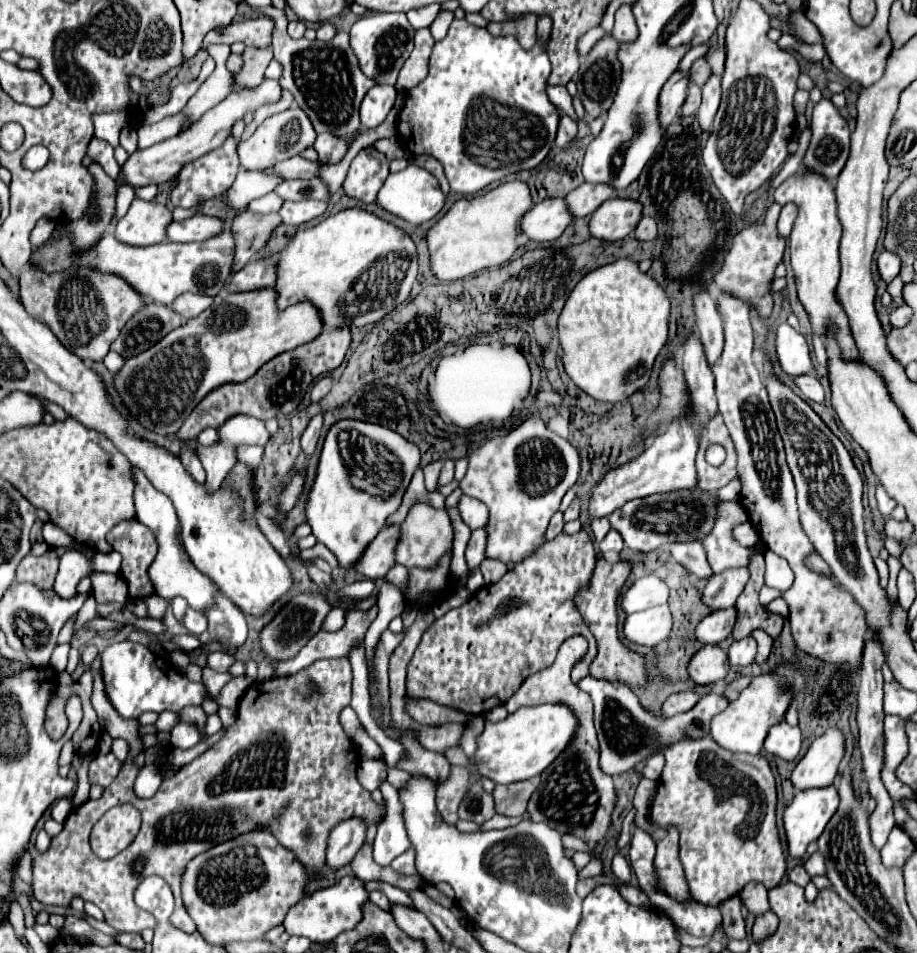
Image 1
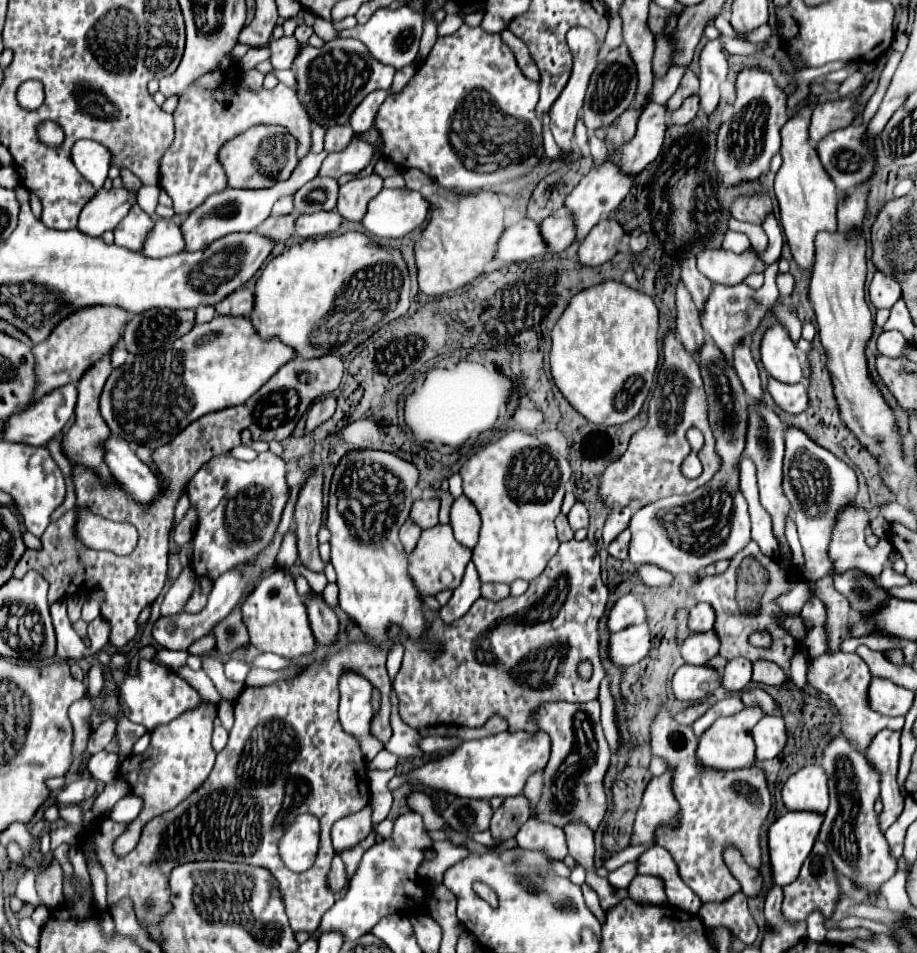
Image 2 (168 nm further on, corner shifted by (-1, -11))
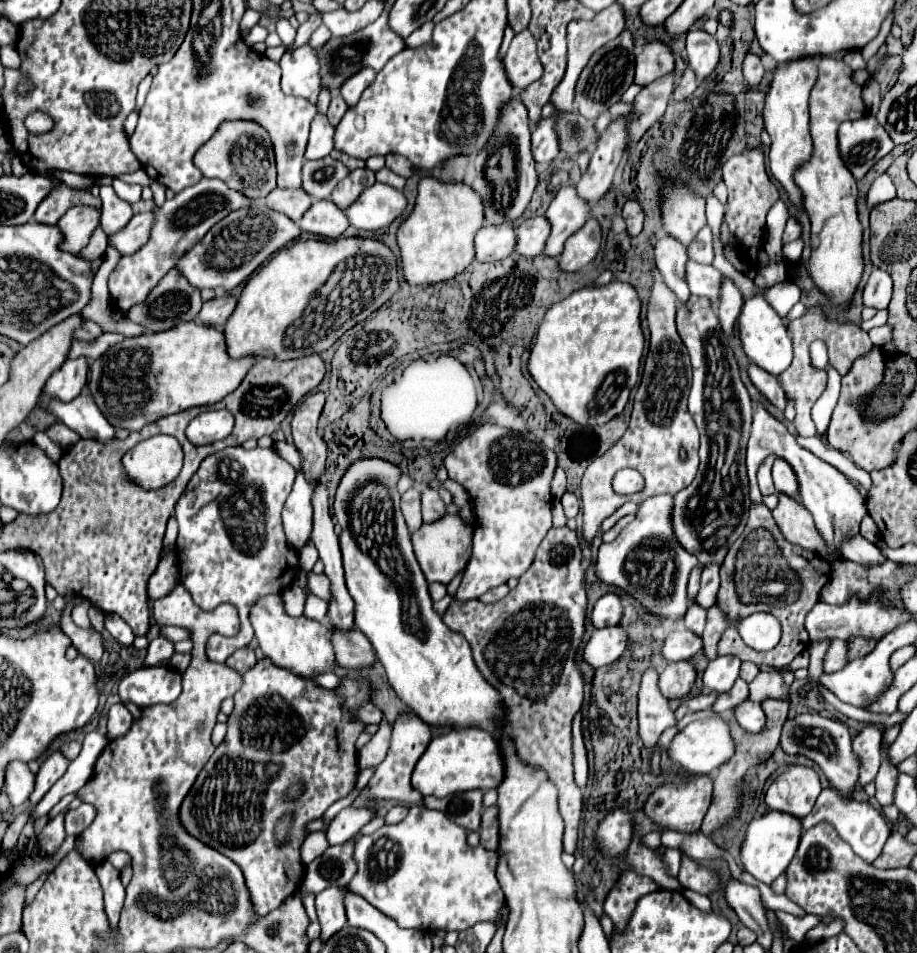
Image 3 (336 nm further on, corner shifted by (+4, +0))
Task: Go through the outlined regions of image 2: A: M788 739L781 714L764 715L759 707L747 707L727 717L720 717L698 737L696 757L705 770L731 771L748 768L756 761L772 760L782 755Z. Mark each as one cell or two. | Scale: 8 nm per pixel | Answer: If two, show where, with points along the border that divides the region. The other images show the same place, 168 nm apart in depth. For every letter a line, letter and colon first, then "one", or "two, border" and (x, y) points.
A: two, border (764, 715), (751, 728), (756, 760)

